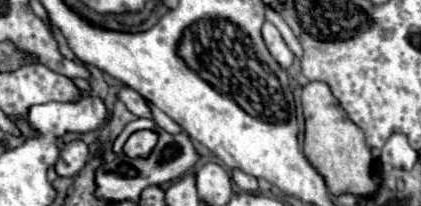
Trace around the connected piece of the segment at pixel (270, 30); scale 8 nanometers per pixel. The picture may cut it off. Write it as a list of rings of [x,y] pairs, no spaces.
[[[266,20],[264,26],[262,26],[262,36],[264,36],[264,42],[266,42],[270,54],[274,56],[274,60],[276,60],[284,70],[290,68],[292,62],[294,62],[294,54],[288,50],[288,46],[286,46],[286,42],[282,40],[278,28],[276,28],[272,22]]]

